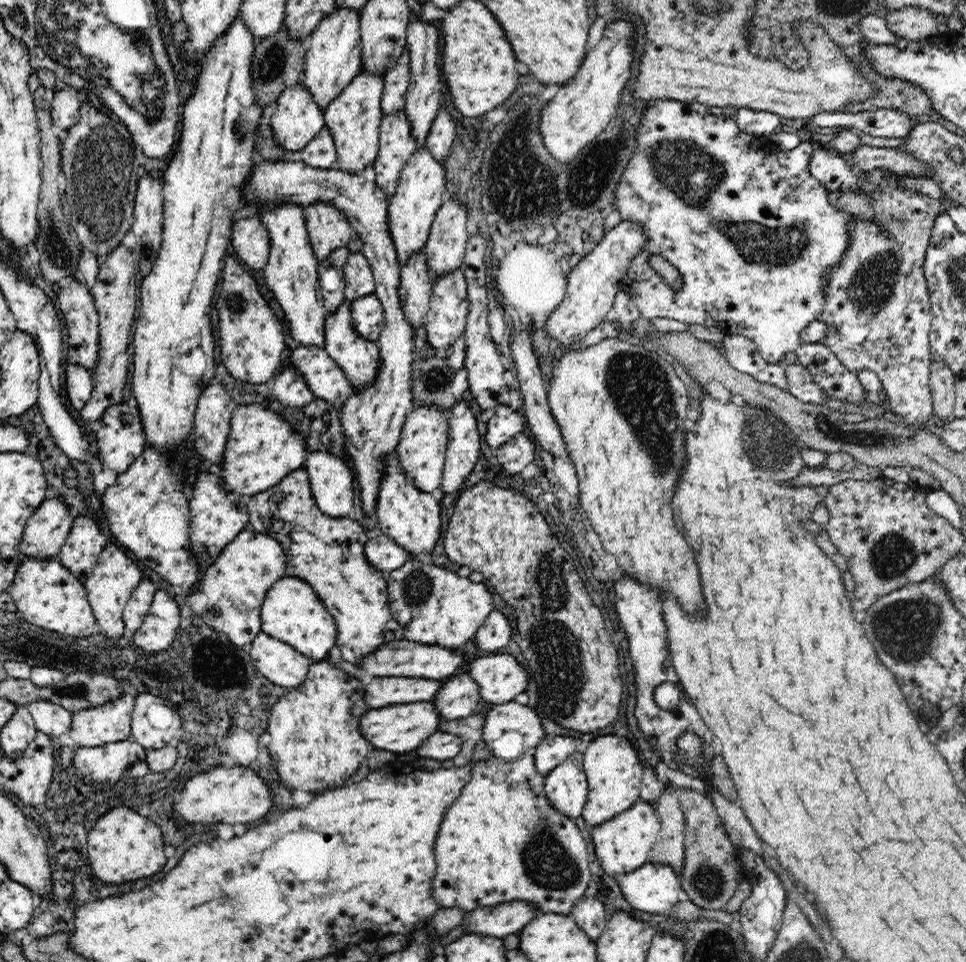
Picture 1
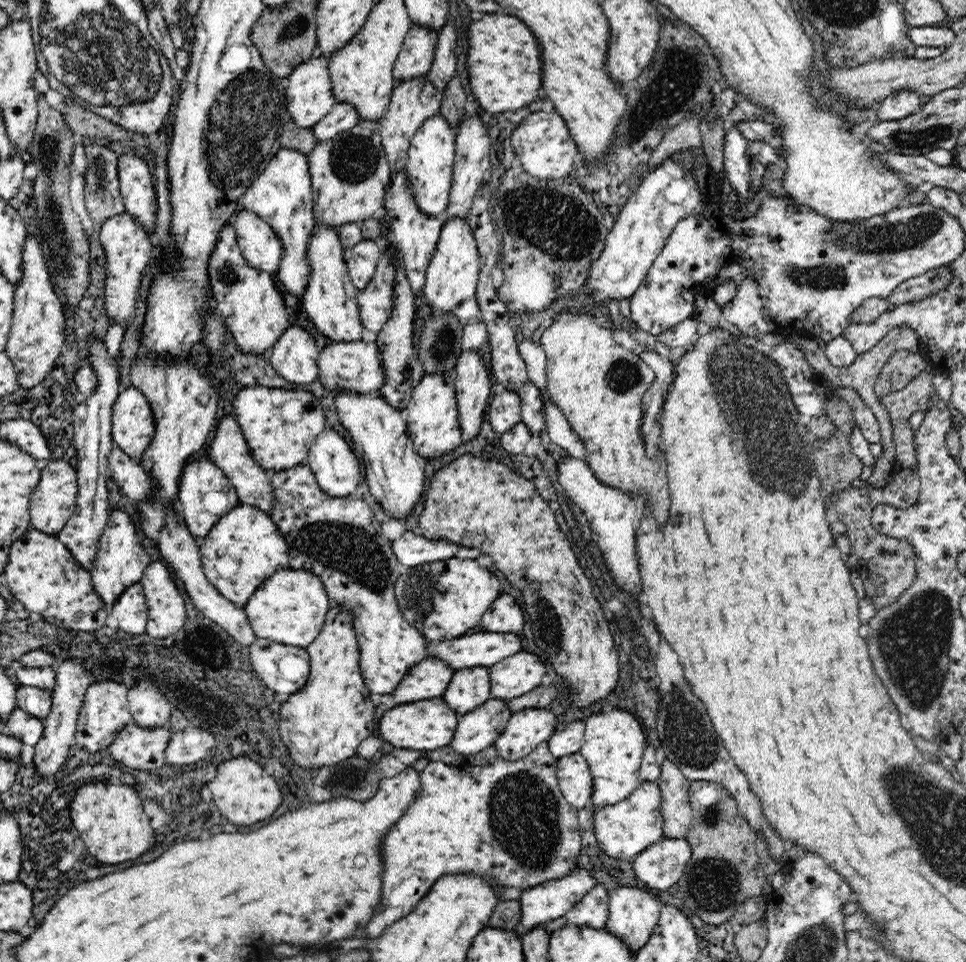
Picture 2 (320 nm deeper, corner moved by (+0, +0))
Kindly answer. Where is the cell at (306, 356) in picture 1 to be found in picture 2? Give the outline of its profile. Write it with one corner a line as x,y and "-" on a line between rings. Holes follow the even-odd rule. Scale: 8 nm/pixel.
360,340
350,342
333,342
327,344
320,351
318,359
319,380
328,388
336,390
351,390
366,394
366,392
378,392
387,381
387,371
383,367
383,361
378,344

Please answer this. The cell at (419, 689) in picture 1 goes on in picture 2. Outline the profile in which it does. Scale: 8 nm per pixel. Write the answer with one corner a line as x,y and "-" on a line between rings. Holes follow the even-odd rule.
428,656
424,662
416,664
412,670
408,671
408,678
400,682
392,698
397,703
404,704
404,702
418,702
426,698
443,696
455,672
448,663

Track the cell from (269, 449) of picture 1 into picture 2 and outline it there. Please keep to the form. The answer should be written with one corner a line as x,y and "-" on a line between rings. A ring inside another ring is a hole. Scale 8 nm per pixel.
256,386
244,388
234,400
234,417
259,465
286,470
305,463
312,443
328,428
318,394
308,390

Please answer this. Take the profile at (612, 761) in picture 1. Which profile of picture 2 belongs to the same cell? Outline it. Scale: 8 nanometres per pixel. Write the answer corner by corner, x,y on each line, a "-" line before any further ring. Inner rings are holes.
610,707
608,712
593,712
584,721
584,742
579,752
587,760
593,777
593,805
602,807
628,798
642,782
641,760
648,744
642,721
622,707

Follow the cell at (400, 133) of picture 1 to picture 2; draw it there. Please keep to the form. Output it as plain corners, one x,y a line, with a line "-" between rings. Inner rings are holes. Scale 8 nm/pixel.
427,74
397,82
384,116
379,120
381,124
381,143
390,169
394,173
405,169
411,138
428,117
440,115
440,105
440,94

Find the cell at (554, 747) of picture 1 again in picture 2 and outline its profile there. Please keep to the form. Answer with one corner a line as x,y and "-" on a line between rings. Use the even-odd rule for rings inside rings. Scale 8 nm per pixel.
582,719
561,725
548,740
550,752
558,759
579,752
584,735
585,721

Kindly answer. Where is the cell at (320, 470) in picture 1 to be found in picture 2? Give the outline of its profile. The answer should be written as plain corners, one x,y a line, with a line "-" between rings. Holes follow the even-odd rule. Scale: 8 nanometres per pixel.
328,427
315,438
305,463
312,469
320,488
336,497
351,495
360,482
360,462
350,443

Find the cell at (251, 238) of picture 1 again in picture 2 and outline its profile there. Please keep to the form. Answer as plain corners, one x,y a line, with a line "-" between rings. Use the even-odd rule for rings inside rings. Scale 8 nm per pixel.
240,209
230,224
248,264
261,271
277,272
285,250
276,231
254,212

